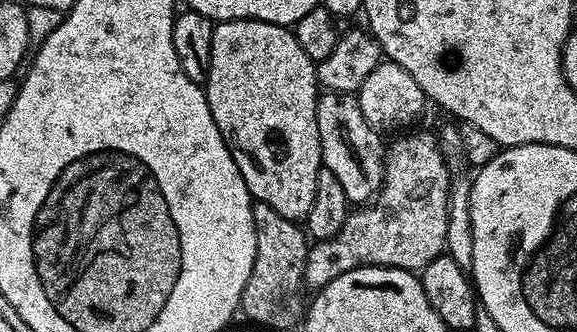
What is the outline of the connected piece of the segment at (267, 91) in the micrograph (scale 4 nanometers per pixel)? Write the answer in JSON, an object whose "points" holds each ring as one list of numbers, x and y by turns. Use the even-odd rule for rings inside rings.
{"points":[[219,21,214,26,212,35,212,67,208,71,208,79,204,82,206,102,212,111,212,119,216,119,216,127,240,171,246,184,247,194,254,201,263,201,272,207,272,211,280,211,284,219,305,222,308,211,312,211,312,199,316,199,316,175,324,168,322,163,322,148,320,147,320,131,316,123,316,107,320,96,318,70,316,62,304,55,304,47,294,37,287,26,268,23,267,21]]}

